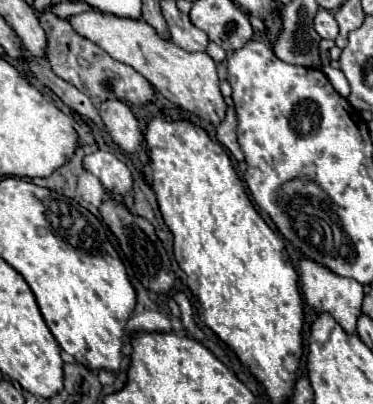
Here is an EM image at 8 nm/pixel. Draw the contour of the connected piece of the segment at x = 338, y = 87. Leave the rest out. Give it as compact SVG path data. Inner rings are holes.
M324 66L322 71L326 74L330 80L334 89L344 98L350 94L350 86L343 72L339 69L335 69L331 66Z

